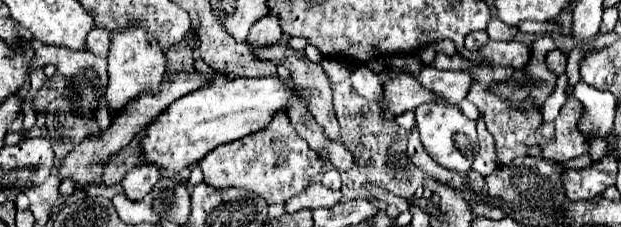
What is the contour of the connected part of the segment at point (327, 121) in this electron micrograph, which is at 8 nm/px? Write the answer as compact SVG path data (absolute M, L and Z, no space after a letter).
M297 52L287 56L283 64L291 70L291 80L297 82L299 90L307 92L301 98L315 116L317 124L323 128L325 136L329 136L331 140L339 138L339 126L331 100L331 82L327 80L323 68L319 64L309 62L307 58L299 58Z

